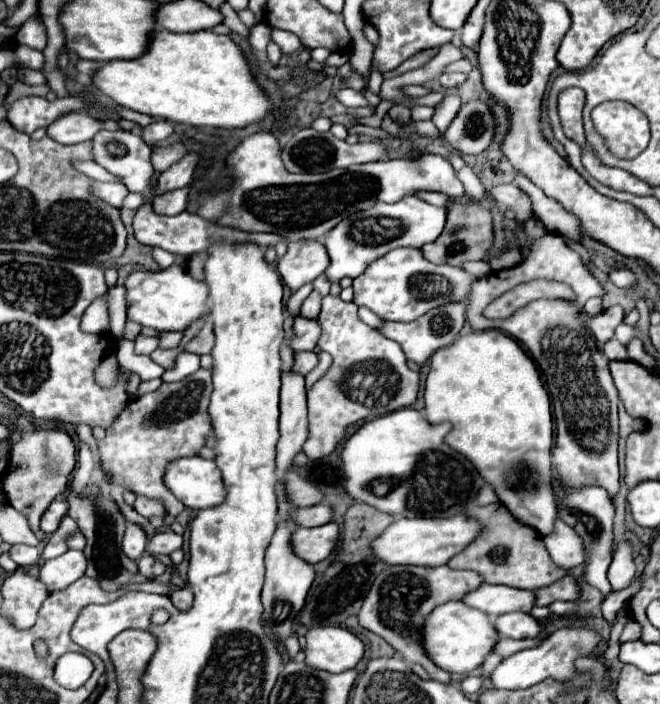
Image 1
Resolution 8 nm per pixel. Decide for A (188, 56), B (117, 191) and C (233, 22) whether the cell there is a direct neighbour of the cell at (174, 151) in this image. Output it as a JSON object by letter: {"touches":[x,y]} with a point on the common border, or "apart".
{"A":"apart","B":"apart","C":"apart"}

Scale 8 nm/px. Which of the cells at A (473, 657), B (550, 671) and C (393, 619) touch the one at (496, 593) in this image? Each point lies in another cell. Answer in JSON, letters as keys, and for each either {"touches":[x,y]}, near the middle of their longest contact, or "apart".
{"A":{"touches":[475,608]},"B":"apart","C":{"touches":[471,591]}}

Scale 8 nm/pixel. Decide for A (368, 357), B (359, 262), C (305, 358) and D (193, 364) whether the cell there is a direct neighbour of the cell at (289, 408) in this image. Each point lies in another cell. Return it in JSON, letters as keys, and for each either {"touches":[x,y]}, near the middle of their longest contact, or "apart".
{"A":{"touches":[307,420]},"B":"apart","C":{"touches":[297,372]},"D":"apart"}

